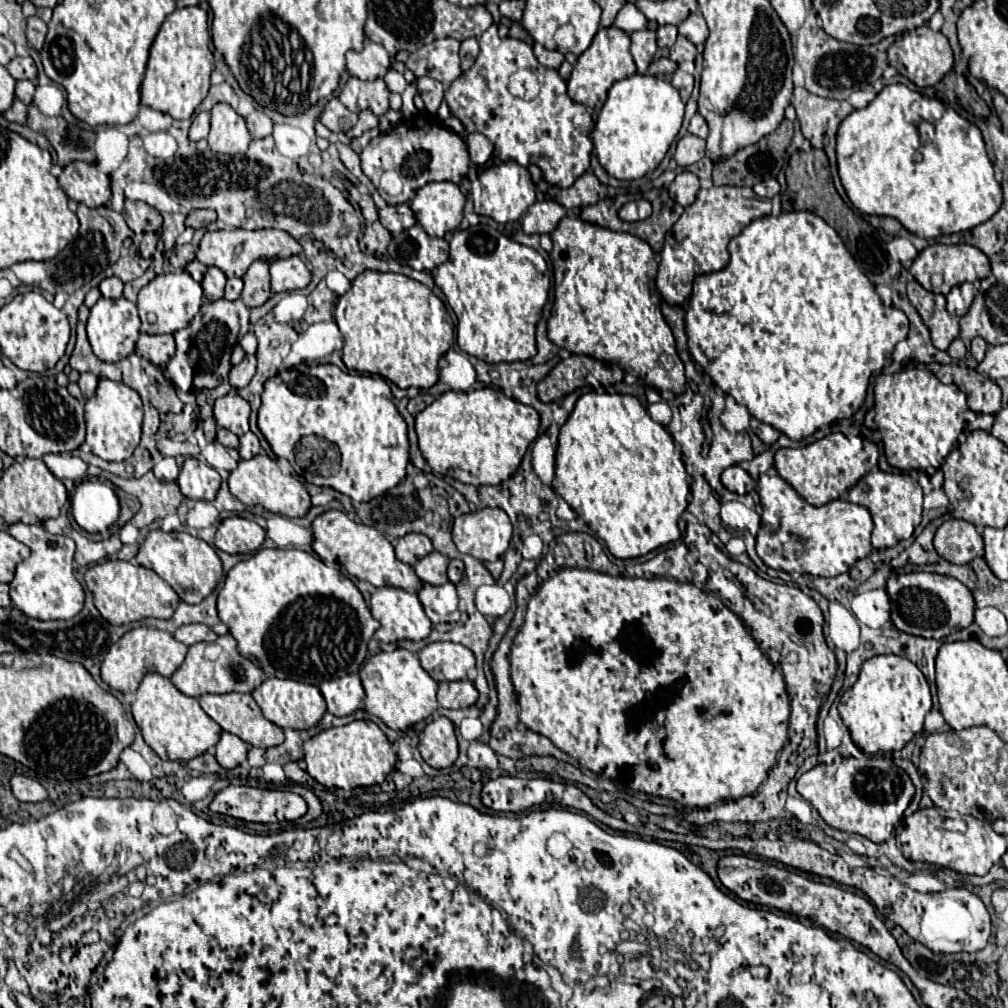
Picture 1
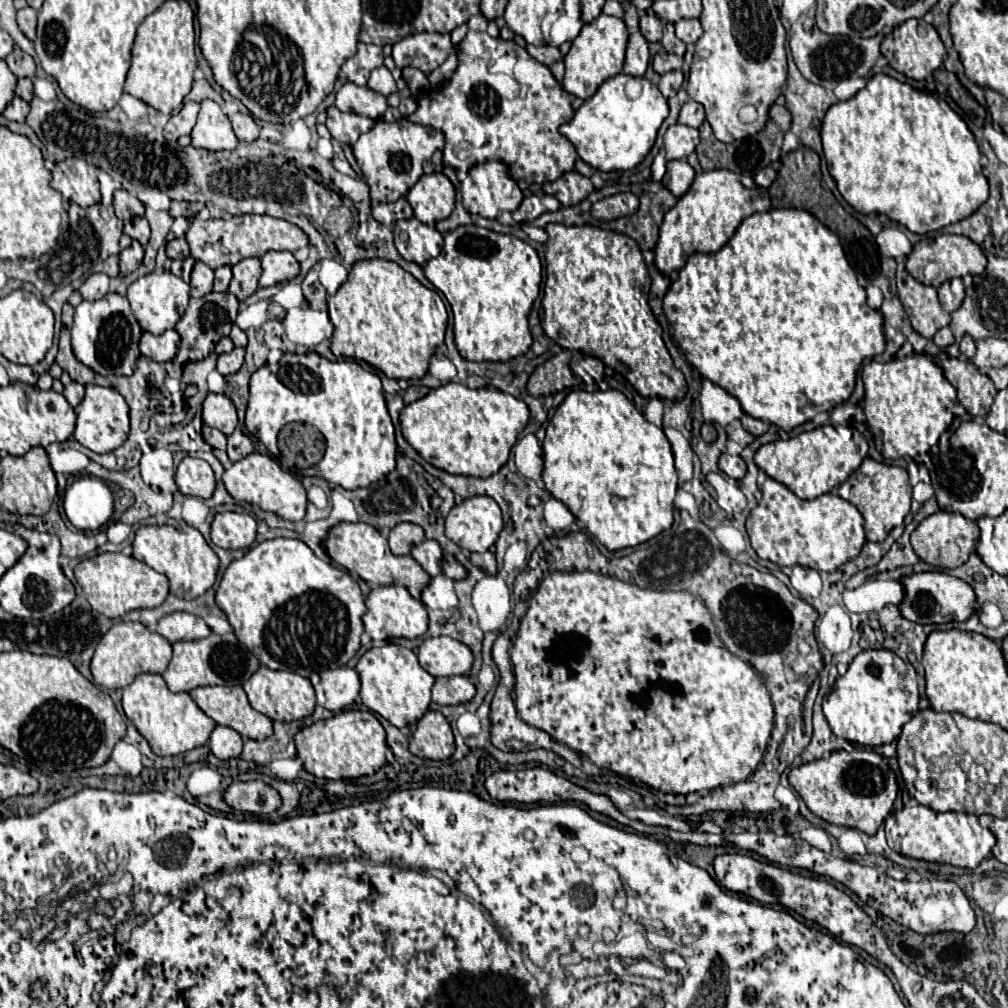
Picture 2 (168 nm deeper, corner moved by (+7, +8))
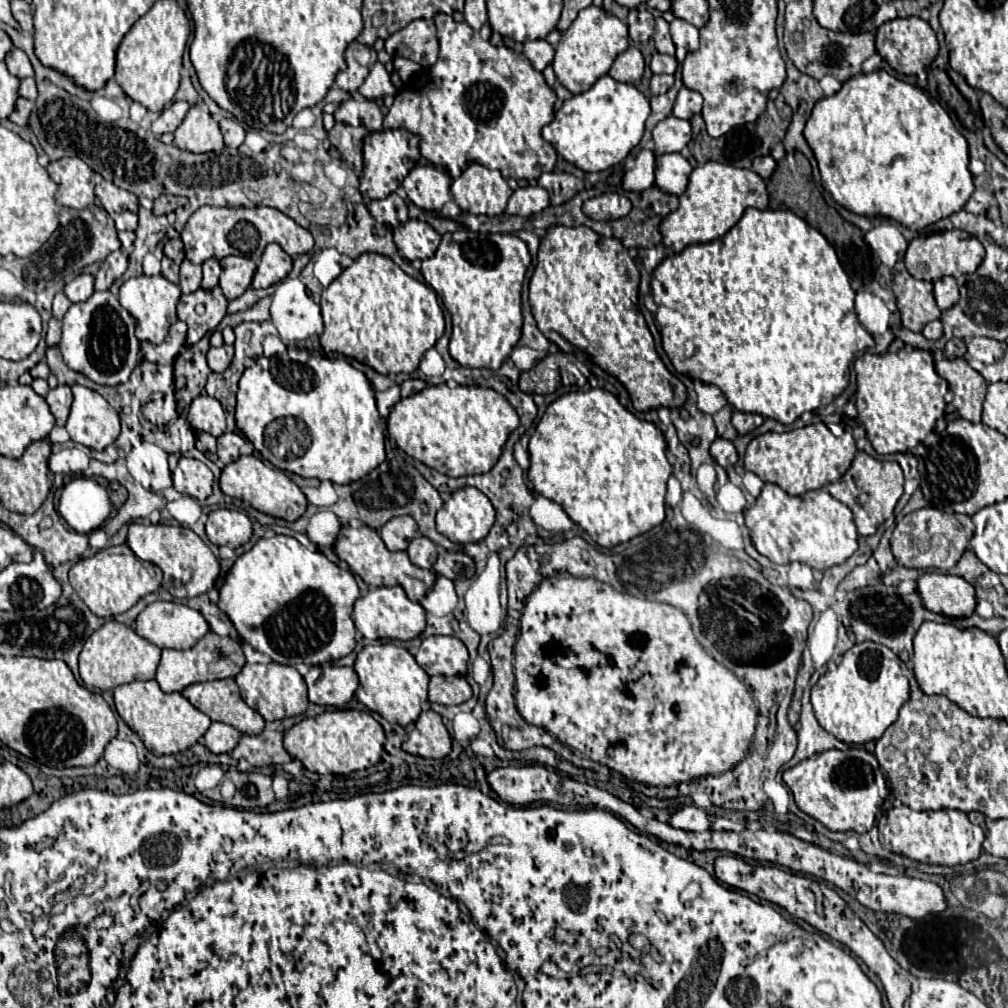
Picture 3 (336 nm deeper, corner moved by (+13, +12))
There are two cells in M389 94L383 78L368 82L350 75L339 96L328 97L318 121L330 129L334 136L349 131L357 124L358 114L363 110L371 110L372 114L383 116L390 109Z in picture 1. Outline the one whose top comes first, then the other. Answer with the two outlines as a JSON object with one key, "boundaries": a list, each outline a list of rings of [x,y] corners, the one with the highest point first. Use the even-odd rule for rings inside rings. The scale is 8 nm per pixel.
{"boundaries":[[[[350,75],[341,89],[338,99],[349,111],[359,114],[363,110],[371,110],[372,114],[383,116],[389,108],[389,89],[383,78],[371,82]]],[[[334,95],[328,97],[329,100],[319,116],[319,120],[327,129],[333,132],[334,136],[337,133],[349,131],[357,124],[358,114],[354,111],[349,111],[347,107]]]]}

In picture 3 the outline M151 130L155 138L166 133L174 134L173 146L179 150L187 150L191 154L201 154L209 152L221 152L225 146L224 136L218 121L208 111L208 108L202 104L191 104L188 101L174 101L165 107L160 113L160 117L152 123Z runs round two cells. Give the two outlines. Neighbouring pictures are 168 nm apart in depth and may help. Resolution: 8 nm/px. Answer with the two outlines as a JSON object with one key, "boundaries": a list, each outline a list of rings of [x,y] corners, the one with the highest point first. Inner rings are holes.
{"boundaries":[[[[183,100],[174,101],[165,107],[160,113],[160,117],[158,117],[151,126],[155,138],[160,138],[160,136],[166,133],[175,133],[190,107],[191,103]]],[[[191,104],[182,123],[174,134],[173,146],[191,154],[221,152],[225,146],[218,121],[202,104]]]]}

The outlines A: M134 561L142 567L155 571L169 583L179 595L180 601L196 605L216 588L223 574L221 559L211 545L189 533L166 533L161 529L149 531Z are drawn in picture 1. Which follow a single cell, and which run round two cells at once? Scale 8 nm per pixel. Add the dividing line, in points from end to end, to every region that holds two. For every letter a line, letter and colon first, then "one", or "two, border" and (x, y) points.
A: one

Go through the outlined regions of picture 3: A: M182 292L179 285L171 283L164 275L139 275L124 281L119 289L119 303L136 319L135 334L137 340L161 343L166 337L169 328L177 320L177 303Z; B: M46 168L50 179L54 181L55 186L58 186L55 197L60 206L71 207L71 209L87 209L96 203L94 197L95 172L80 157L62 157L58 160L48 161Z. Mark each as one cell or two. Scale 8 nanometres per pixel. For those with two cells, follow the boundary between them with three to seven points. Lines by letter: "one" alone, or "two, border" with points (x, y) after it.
A: one
B: one

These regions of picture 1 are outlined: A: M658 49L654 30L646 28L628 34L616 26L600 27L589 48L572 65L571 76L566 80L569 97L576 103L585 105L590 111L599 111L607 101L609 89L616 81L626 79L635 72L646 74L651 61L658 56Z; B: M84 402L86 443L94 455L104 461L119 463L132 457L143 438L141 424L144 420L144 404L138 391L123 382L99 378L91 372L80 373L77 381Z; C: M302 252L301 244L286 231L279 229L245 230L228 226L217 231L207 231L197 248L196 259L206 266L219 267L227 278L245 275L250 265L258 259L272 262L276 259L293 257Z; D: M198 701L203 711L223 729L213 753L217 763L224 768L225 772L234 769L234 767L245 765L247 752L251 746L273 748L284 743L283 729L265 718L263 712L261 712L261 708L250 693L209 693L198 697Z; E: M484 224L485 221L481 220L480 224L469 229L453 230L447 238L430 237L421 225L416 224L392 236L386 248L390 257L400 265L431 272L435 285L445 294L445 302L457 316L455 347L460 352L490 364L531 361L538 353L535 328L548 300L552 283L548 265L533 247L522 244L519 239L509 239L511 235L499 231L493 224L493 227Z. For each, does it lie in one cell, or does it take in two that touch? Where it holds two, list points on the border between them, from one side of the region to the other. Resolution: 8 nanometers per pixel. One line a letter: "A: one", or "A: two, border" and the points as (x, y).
A: two, border (629, 34), (629, 51), (637, 71)
B: two, border (100, 378), (97, 381), (94, 393), (83, 401)
C: one
D: two, border (223, 732), (228, 731), (236, 734), (249, 746)
E: two, border (447, 238), (449, 250), (446, 260), (430, 271)

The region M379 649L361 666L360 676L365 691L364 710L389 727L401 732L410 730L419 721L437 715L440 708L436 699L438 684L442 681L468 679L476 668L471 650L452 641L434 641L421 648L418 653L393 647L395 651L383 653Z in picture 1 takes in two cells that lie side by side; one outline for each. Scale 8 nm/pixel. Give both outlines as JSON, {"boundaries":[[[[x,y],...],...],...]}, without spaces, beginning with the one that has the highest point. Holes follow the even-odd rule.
{"boundaries":[[[[434,641],[418,652],[421,667],[437,684],[468,679],[476,668],[471,650],[452,641]]],[[[398,647],[389,648],[395,651],[383,653],[382,649],[367,658],[366,662],[361,666],[360,672],[358,672],[366,695],[363,708],[370,715],[379,717],[389,729],[406,732],[419,721],[427,720],[427,718],[437,715],[438,708],[440,708],[436,699],[438,684],[421,667],[418,653],[412,653],[407,649]]]]}

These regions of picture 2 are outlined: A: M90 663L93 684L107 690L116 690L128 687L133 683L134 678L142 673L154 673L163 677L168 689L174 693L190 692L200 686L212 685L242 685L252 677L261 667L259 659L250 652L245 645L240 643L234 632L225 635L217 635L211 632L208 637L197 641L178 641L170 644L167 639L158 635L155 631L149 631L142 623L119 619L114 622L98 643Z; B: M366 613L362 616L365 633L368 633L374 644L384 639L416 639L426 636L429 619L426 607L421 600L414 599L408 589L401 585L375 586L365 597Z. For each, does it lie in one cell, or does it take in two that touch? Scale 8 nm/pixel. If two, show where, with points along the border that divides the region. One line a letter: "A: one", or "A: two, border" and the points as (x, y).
A: two, border (172, 644), (169, 663), (161, 675)
B: one

